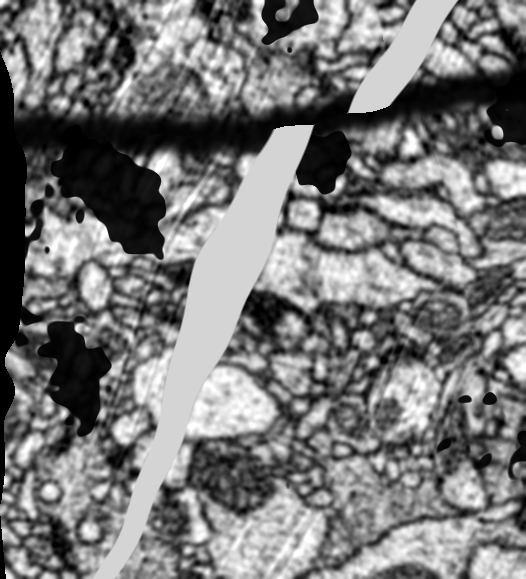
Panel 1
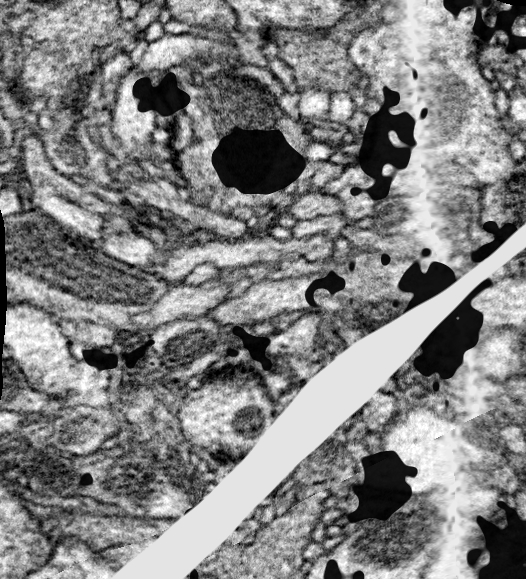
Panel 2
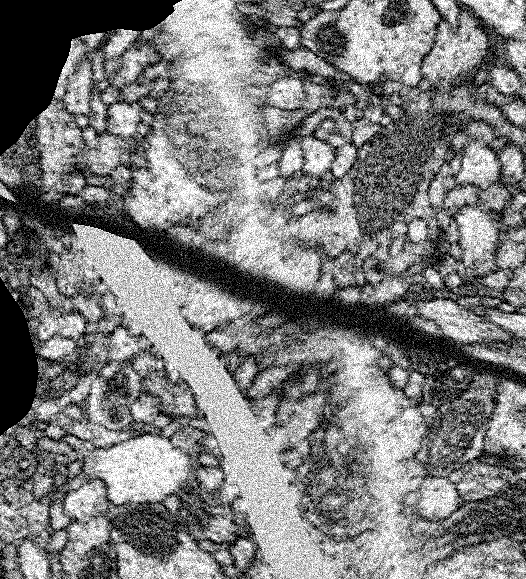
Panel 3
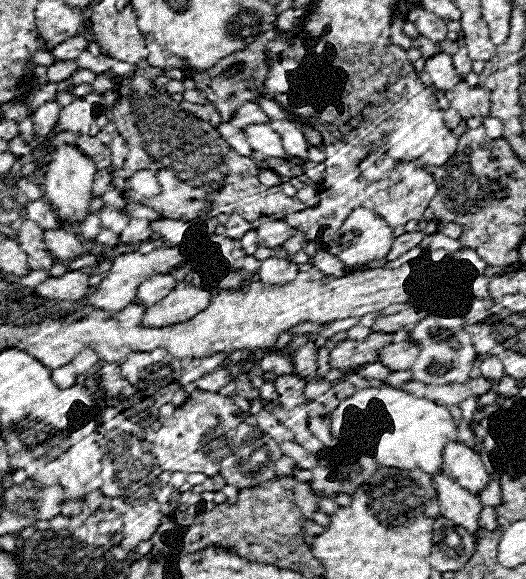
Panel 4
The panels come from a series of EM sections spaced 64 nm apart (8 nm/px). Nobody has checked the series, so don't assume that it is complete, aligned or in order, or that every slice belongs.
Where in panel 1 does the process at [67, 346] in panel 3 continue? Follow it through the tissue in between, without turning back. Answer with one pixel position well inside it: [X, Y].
[38, 307]

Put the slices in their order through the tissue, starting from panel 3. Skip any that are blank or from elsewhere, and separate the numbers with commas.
3, 4, 1, 2

